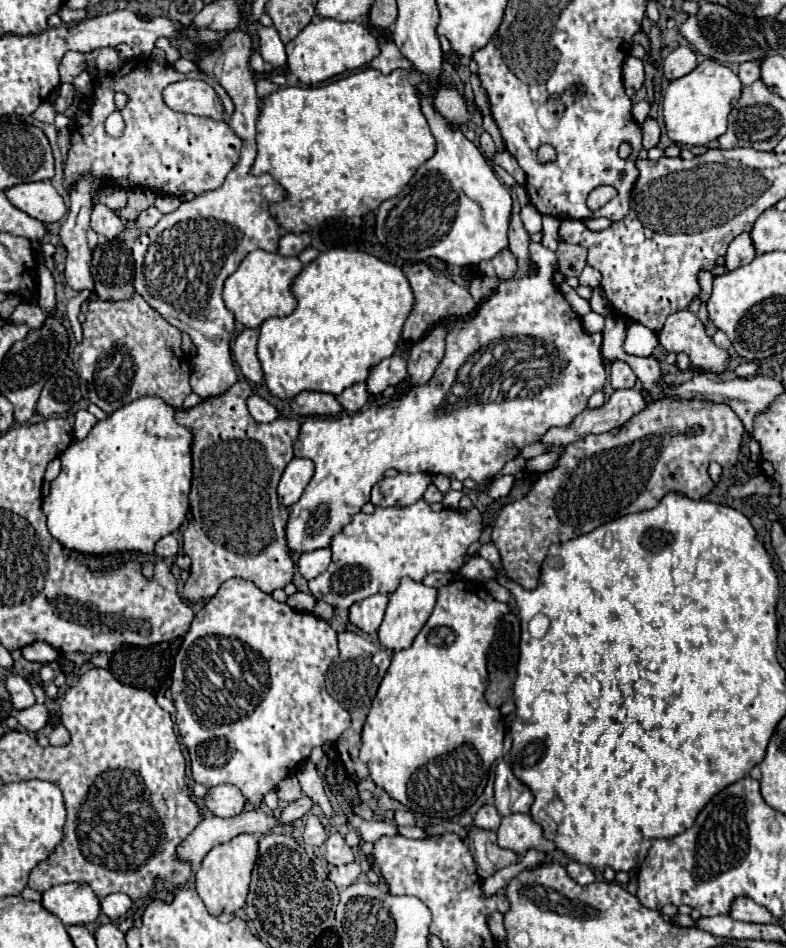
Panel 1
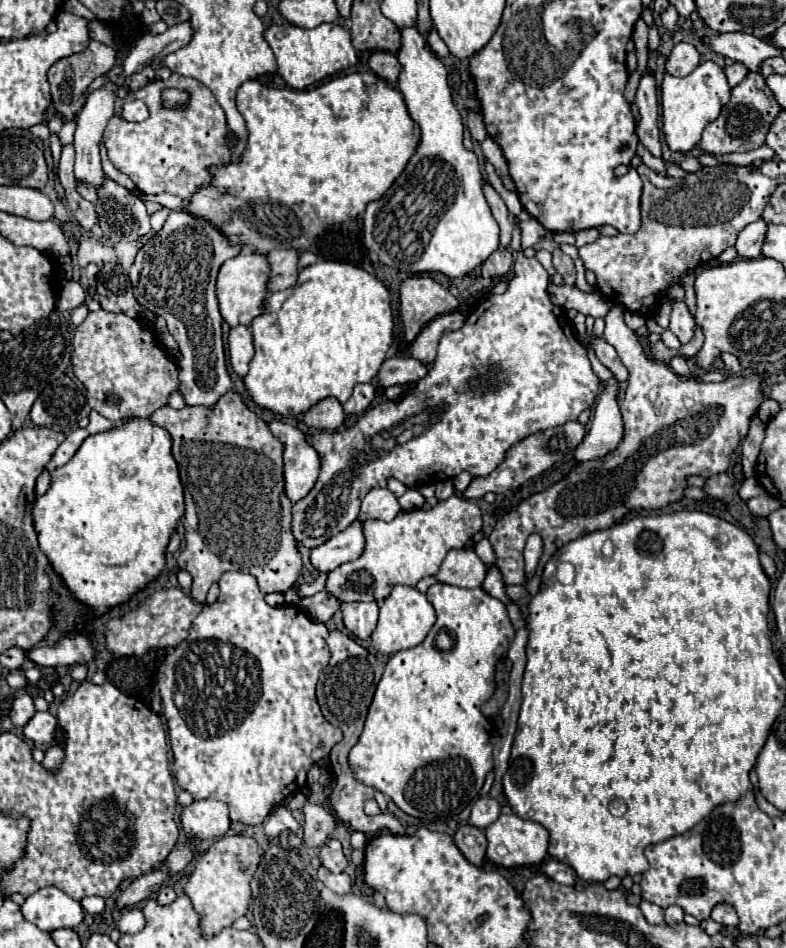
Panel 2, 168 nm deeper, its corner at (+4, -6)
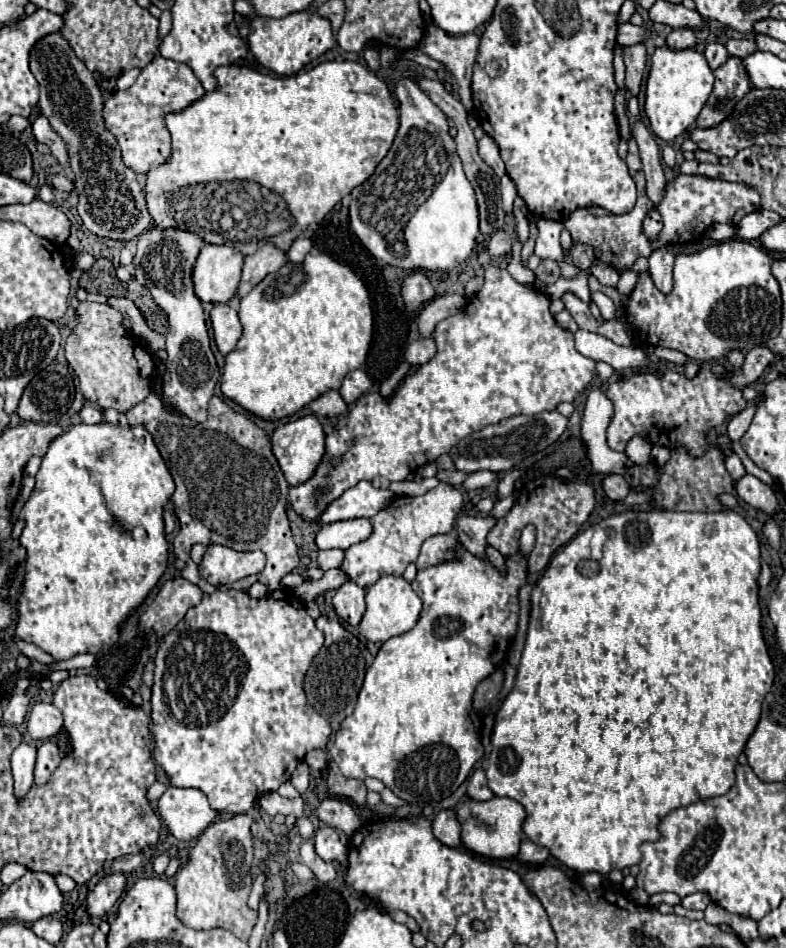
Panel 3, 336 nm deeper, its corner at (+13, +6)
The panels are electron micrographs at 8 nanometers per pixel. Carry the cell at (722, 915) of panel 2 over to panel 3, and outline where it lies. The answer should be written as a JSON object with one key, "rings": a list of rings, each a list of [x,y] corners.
{"rings":[[[696,892],[696,894],[688,894],[680,900],[680,906],[686,910],[704,910],[710,904],[710,896],[706,892]]]}

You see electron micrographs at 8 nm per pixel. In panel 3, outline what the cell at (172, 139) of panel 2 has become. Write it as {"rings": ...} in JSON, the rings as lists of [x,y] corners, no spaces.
{"rings":[[[156,56],[146,68],[142,68],[140,76],[128,90],[110,94],[104,100],[104,118],[110,132],[118,138],[126,166],[138,174],[146,174],[146,170],[166,162],[166,158],[170,158],[170,134],[166,134],[166,126],[162,126],[162,114],[182,110],[182,106],[188,106],[194,98],[202,98],[202,94],[202,84],[186,64],[162,56]]]}

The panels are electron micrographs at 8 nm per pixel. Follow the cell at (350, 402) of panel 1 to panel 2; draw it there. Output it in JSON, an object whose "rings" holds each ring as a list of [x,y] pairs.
{"rings":[[[359,384],[359,386],[355,386],[351,398],[343,404],[345,414],[357,414],[357,416],[363,414],[367,410],[367,406],[371,404],[373,396],[375,396],[375,386],[373,384]]]}

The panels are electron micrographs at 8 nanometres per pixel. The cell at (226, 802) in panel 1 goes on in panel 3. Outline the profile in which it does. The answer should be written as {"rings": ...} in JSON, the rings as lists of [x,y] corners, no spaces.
{"rings":[[[168,786],[160,796],[158,814],[178,840],[198,838],[216,818],[216,812],[210,810],[210,804],[206,802],[206,794],[194,788],[176,786]]]}

